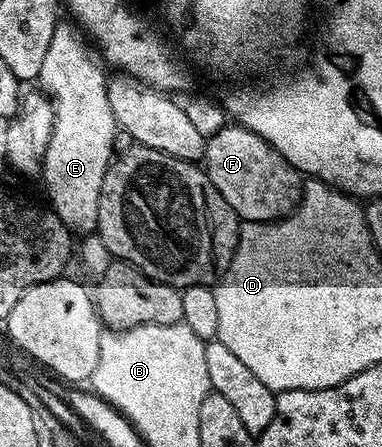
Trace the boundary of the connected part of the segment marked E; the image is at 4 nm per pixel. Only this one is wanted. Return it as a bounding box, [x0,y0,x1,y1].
[38,21,118,236]

